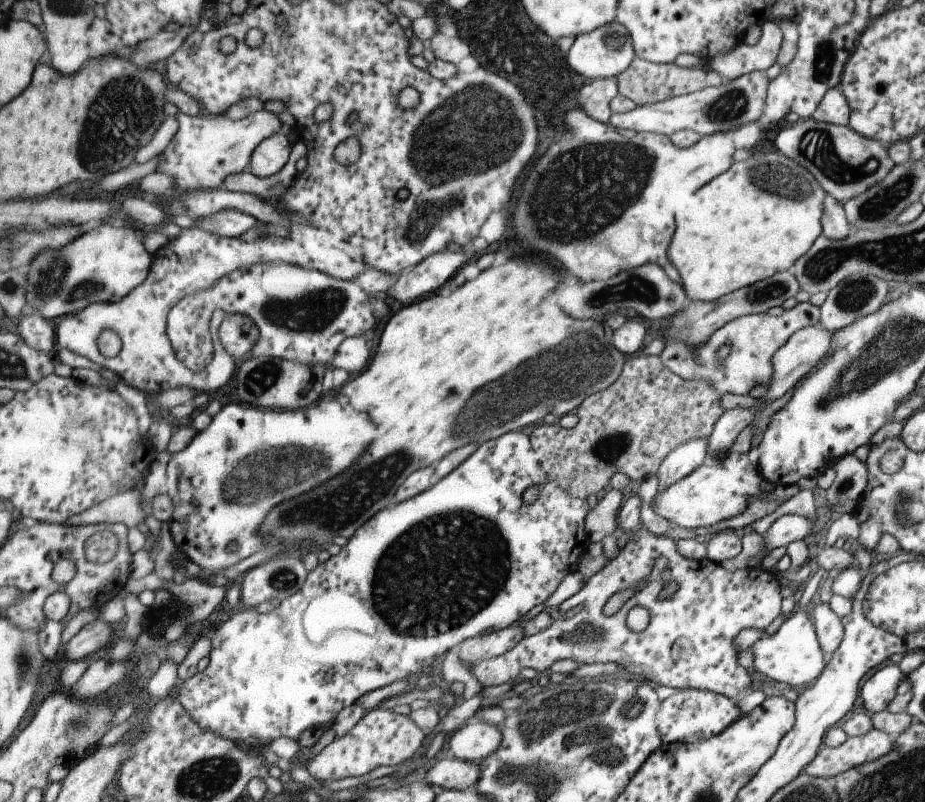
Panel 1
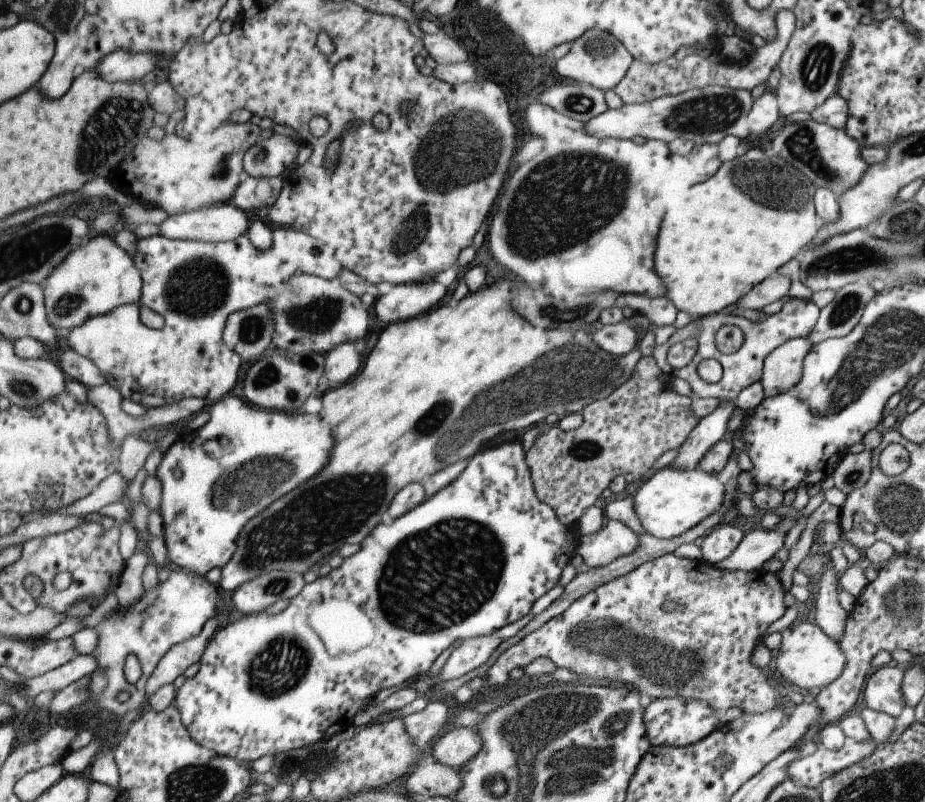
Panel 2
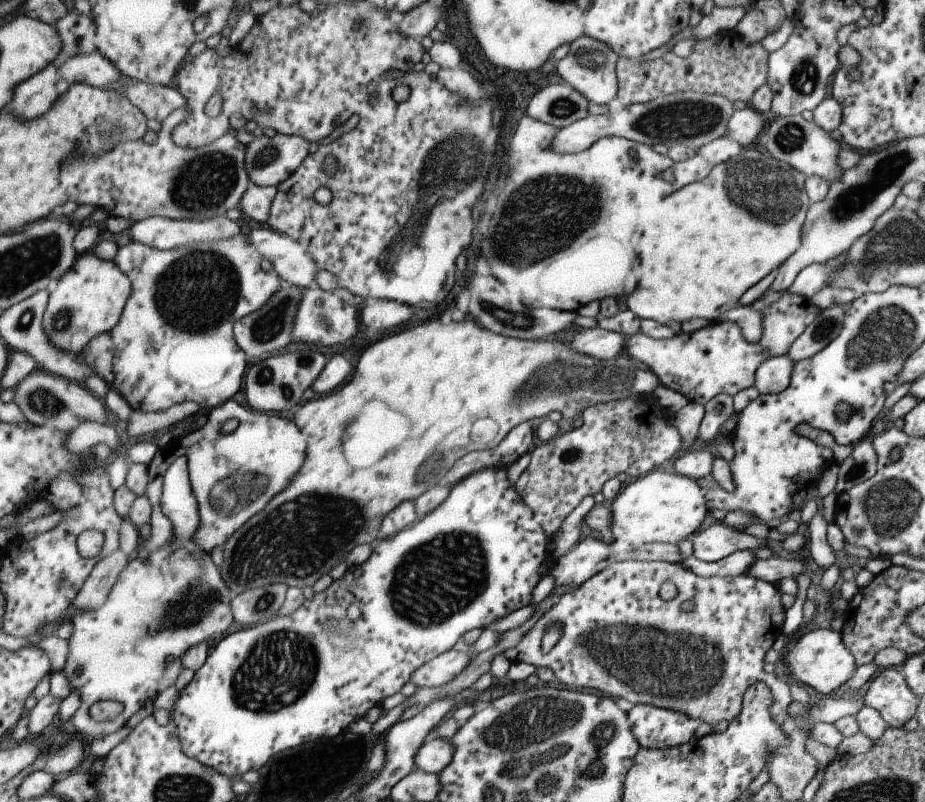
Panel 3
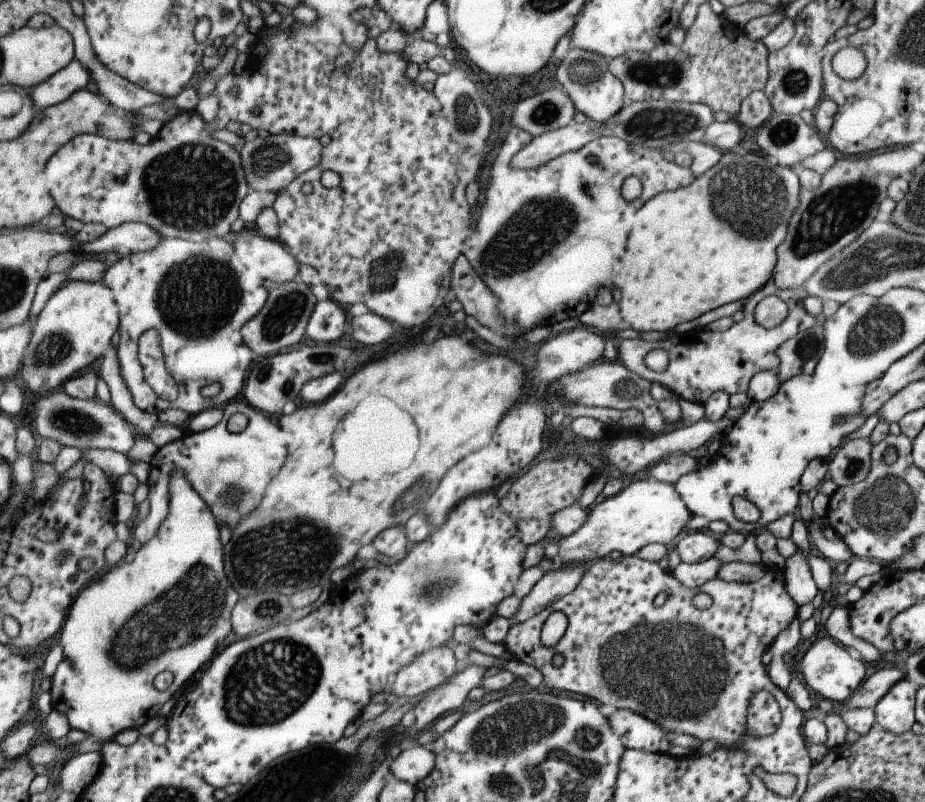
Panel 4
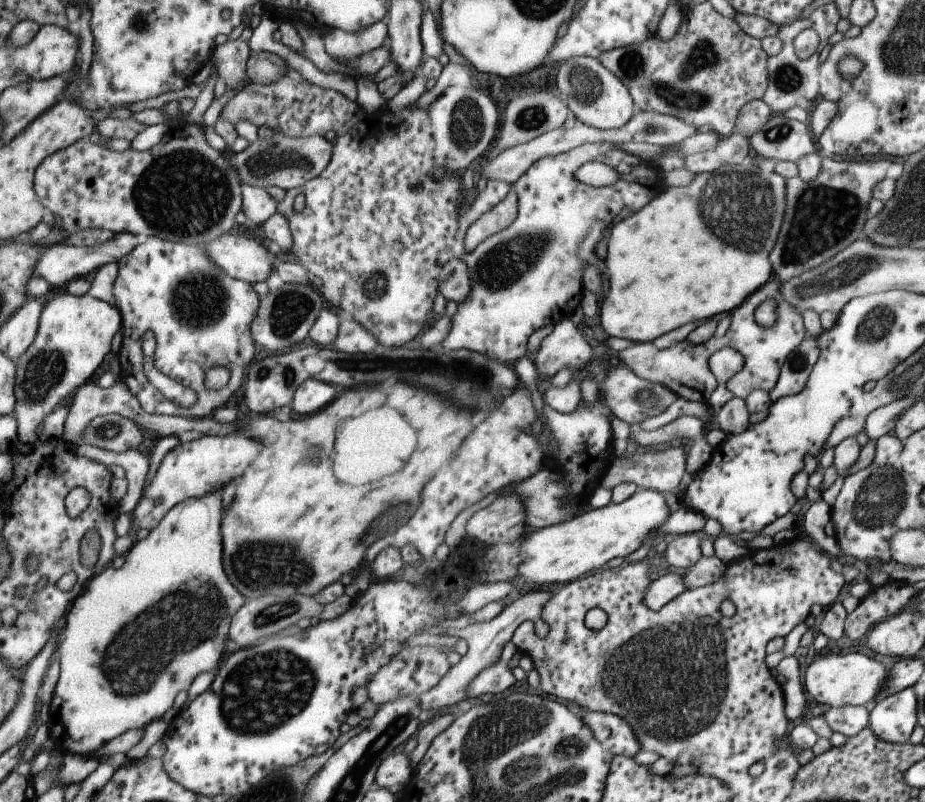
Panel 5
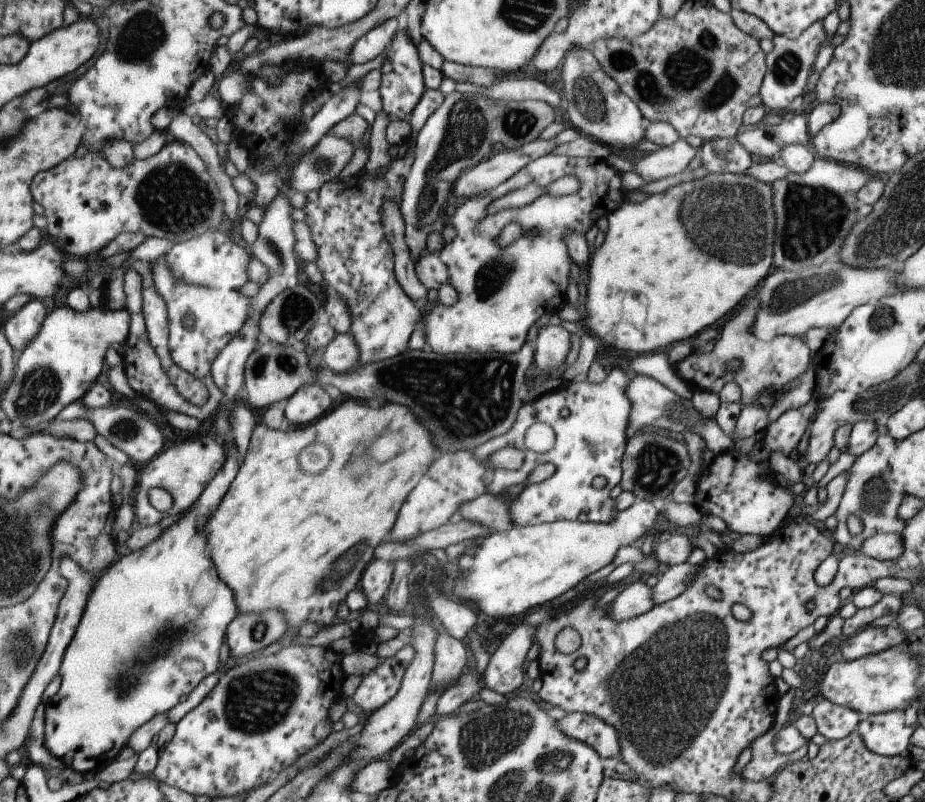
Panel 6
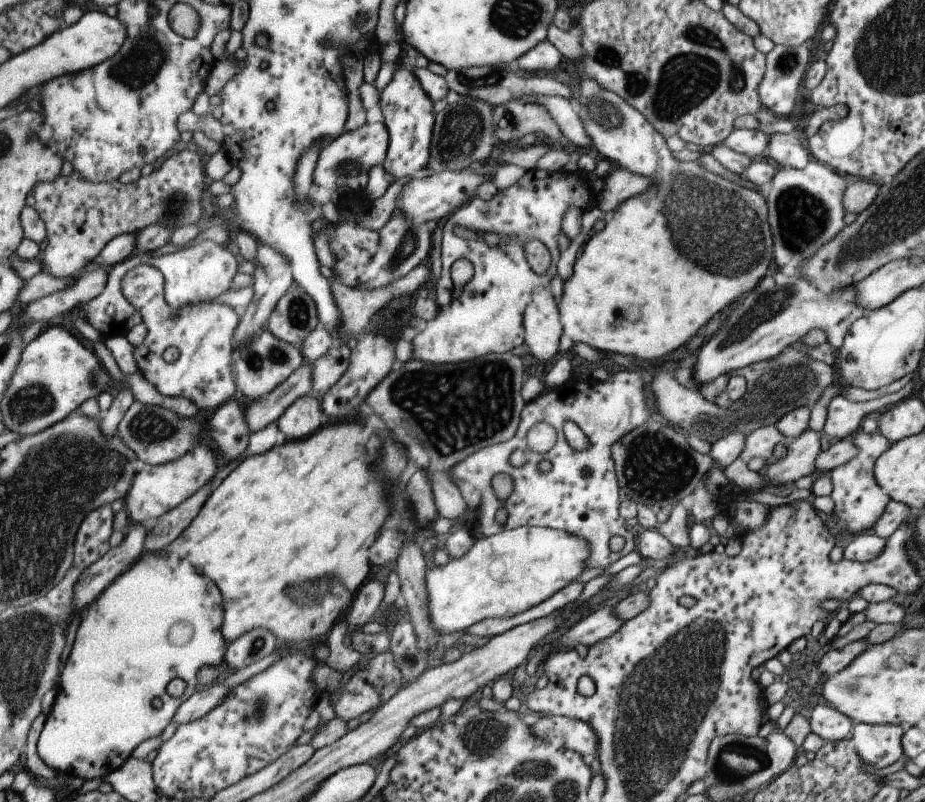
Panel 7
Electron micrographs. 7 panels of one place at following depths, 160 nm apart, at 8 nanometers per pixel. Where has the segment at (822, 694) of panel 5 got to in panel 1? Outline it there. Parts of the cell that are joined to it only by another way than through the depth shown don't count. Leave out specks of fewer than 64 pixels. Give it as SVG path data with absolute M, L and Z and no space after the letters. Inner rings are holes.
M815 573L804 584L801 594L795 601L796 605L791 618L784 620L772 634L763 633L751 644L749 647L753 655L751 667L755 672L759 672L775 682L783 682L793 688L799 688L799 686L811 684L819 676L821 669L824 669L827 661L821 652L813 625L807 619L806 613L802 611L803 606L809 602L815 592L820 581L819 578L821 578L821 574Z

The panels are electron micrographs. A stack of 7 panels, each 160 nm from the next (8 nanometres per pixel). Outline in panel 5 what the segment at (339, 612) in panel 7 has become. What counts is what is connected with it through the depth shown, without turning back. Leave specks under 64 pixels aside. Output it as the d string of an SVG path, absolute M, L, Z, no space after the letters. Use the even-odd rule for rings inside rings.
M96 382L81 385L68 407L69 414L64 423L62 438L72 446L83 444L86 426L95 417L109 413L130 418L139 426L157 432L162 437L175 435L181 443L204 436L225 436L231 433L243 433L263 441L263 454L243 472L243 476L235 478L235 496L222 520L227 574L231 574L233 582L245 596L291 596L295 592L313 596L325 586L341 580L343 574L357 570L365 562L365 552L373 542L377 542L381 536L395 534L399 527L413 518L419 510L421 495L427 484L454 460L463 441L475 428L473 414L459 406L451 406L443 394L397 383L389 388L377 384L342 390L335 402L323 408L319 414L295 416L287 422L279 420L274 414L254 414L245 421L234 423L219 423L212 416L190 419L149 414L125 382L108 389L100 387ZM383 404L399 410L419 430L419 444L413 460L405 470L375 484L353 488L339 482L333 476L337 426L345 418L359 416L369 408ZM275 546L289 546L293 556L285 552L273 552Z

